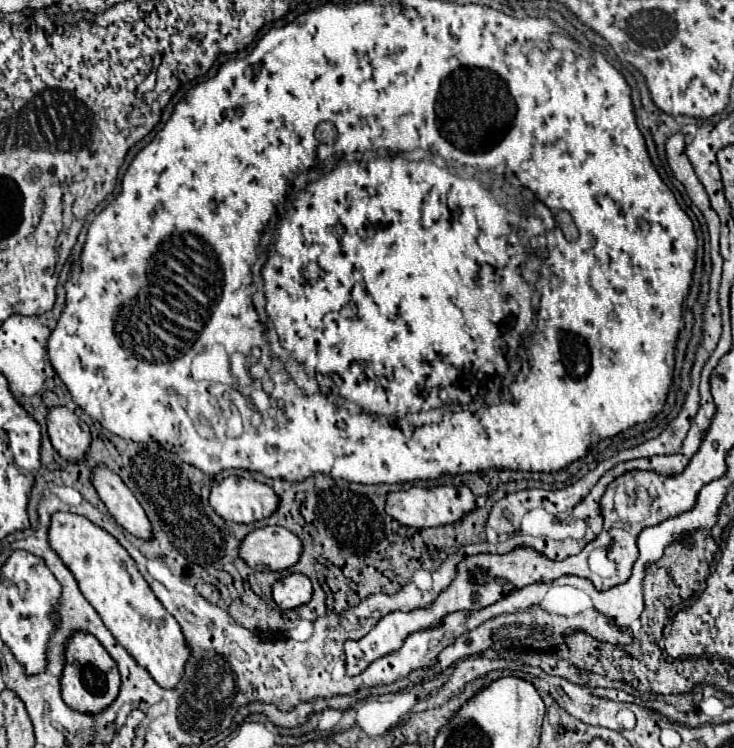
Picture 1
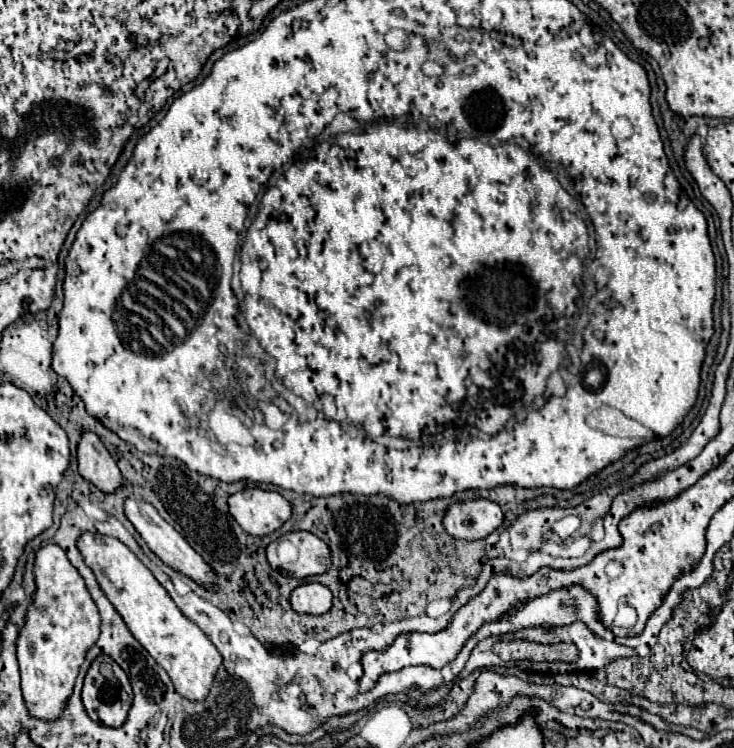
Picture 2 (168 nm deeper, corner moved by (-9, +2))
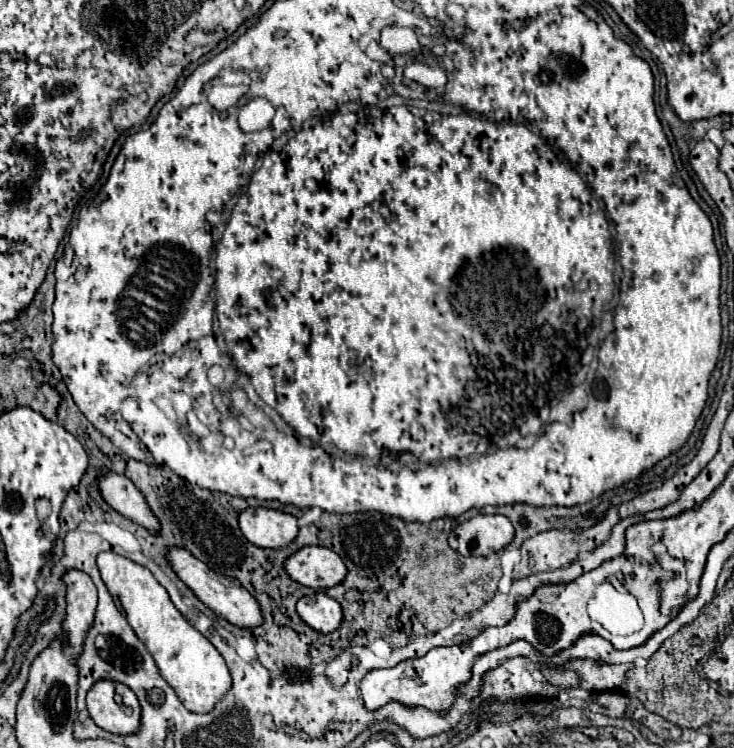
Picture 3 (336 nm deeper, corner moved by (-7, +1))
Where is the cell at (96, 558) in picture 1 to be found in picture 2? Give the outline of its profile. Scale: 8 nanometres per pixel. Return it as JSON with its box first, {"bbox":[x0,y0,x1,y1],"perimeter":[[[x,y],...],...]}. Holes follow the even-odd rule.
{"bbox":[77,532,223,702],"perimeter":[[[87,532],[81,534],[77,546],[85,558],[85,564],[93,570],[101,590],[125,620],[129,632],[165,668],[175,684],[175,690],[187,700],[203,702],[223,662],[213,642],[201,632],[197,624],[181,614],[169,592],[123,542],[103,534]]]}

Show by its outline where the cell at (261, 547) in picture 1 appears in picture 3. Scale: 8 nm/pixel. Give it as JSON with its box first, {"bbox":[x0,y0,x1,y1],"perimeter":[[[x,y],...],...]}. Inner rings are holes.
{"bbox":[283,545,347,589],"perimeter":[[[319,545],[301,547],[297,553],[285,559],[283,567],[293,581],[313,589],[333,587],[347,575],[347,567],[341,557],[335,551]]]}

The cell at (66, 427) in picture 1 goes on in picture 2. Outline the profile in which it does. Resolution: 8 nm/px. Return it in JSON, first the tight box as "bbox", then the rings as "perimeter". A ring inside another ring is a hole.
{"bbox":[77,432,123,494],"perimeter":[[[93,432],[83,434],[77,448],[77,456],[79,456],[79,474],[87,482],[97,486],[103,494],[113,494],[117,488],[121,488],[123,484],[121,470],[117,468],[115,460],[109,456],[97,434]]]}

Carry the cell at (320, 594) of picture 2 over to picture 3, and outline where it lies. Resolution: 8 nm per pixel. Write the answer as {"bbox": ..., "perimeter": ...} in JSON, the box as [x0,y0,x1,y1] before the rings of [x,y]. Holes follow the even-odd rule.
{"bbox":[297,593,341,633],"perimeter":[[[325,593],[301,597],[297,601],[297,613],[309,627],[321,633],[331,633],[341,623],[341,605]]]}

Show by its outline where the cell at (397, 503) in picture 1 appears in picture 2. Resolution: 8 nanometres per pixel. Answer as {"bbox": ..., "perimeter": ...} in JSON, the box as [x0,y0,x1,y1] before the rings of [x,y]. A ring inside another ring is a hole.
{"bbox":[443,500,505,542],"perimeter":[[[471,500],[449,506],[443,526],[453,538],[471,542],[493,534],[503,524],[503,520],[505,516],[499,504],[489,500]]]}

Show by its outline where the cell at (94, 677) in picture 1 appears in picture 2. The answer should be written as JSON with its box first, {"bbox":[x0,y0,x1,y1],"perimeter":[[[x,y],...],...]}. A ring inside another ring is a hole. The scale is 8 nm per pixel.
{"bbox":[81,656,133,728],"perimeter":[[[109,656],[95,658],[95,662],[91,664],[91,668],[85,676],[81,696],[83,696],[83,704],[85,704],[87,714],[97,724],[103,724],[109,728],[119,728],[127,720],[127,712],[129,712],[131,702],[133,702],[133,690],[131,690],[127,674]]]}

